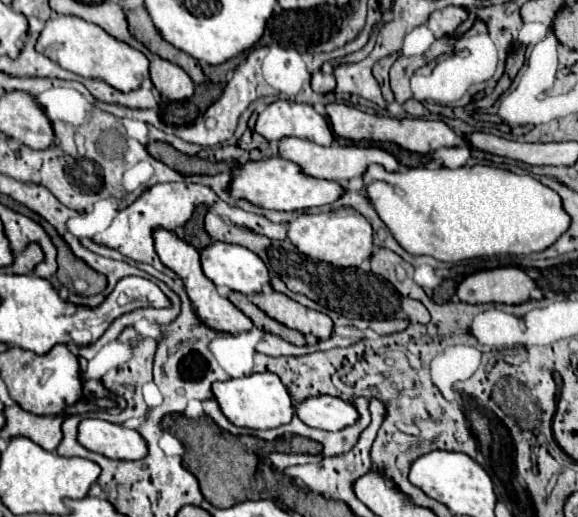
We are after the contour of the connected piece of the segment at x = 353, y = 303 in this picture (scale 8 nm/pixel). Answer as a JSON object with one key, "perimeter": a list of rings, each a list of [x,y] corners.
{"perimeter":[[[208,211],[204,219],[204,229],[208,231],[210,239],[224,241],[224,243],[236,243],[252,253],[256,253],[266,265],[268,271],[274,277],[280,277],[286,287],[294,293],[302,293],[308,299],[320,303],[322,307],[328,307],[330,311],[336,311],[348,319],[406,319],[412,323],[426,325],[430,321],[428,309],[410,297],[400,295],[388,281],[382,277],[376,277],[372,273],[362,273],[358,269],[336,269],[328,263],[314,263],[306,255],[302,255],[290,241],[274,241],[268,237],[260,237],[258,233],[244,231],[236,225],[224,223],[216,213]]]}

